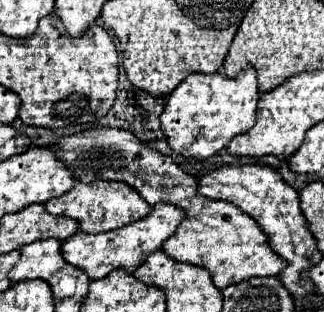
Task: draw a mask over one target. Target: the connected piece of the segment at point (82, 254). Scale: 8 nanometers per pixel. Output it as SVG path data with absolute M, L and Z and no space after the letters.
M160 202L152 208L152 212L146 218L132 222L130 226L124 226L120 230L108 230L102 234L76 232L72 238L62 242L62 256L66 262L82 268L92 280L104 278L118 268L132 274L146 260L146 256L162 248L162 244L172 236L172 232L176 232L182 220L184 220L184 212L180 212L180 208L176 208L174 204Z

